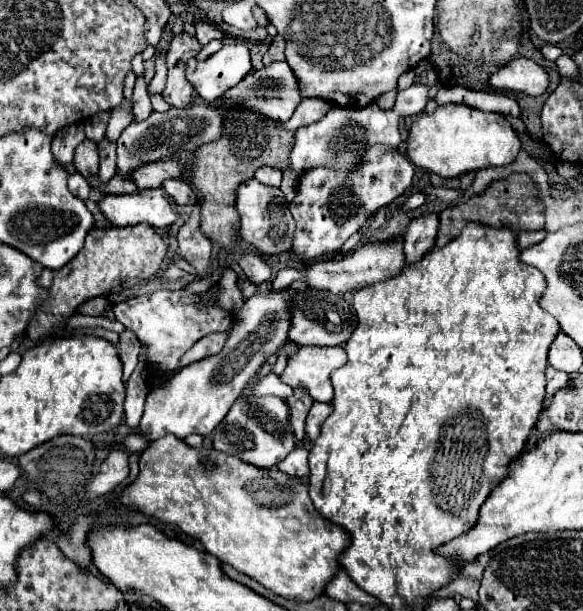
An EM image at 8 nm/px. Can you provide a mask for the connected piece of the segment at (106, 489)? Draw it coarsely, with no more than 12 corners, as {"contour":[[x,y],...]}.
{"contour":[[112,447],[88,497],[108,495],[130,473],[128,451]]}

